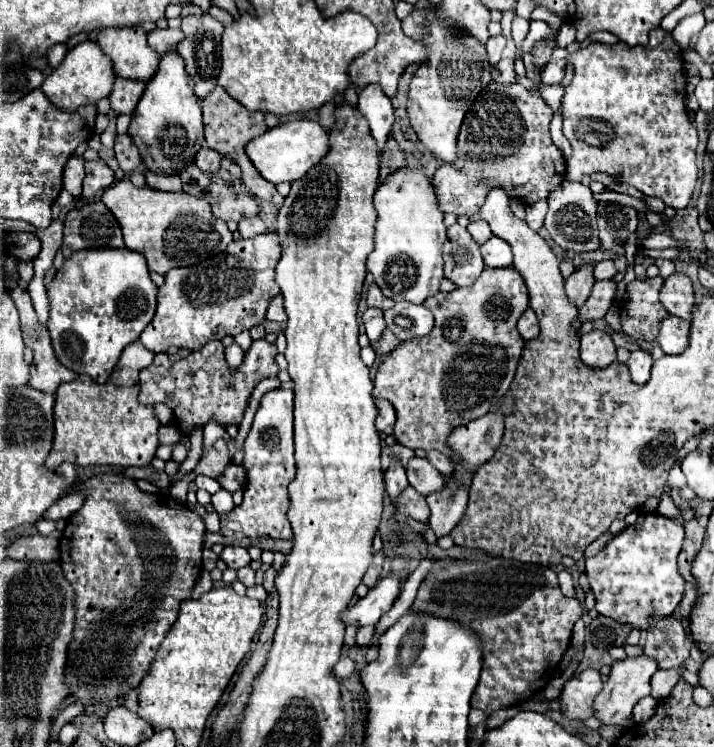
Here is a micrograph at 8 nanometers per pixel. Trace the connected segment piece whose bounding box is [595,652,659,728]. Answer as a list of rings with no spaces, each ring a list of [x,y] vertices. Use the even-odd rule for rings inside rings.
[[[643,652],[639,656],[627,656],[623,660],[615,660],[609,672],[609,678],[605,682],[603,692],[595,700],[595,712],[603,720],[603,724],[619,724],[625,728],[627,718],[631,716],[633,706],[651,694],[651,676],[659,670],[657,662],[651,656],[645,656]]]

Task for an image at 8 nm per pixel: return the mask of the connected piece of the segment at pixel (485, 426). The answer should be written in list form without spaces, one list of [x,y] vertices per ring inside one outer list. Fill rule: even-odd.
[[[495,406],[491,414],[485,414],[475,422],[467,422],[467,426],[455,428],[451,438],[447,438],[447,444],[457,452],[459,458],[463,458],[467,468],[475,472],[499,448],[501,436],[503,414],[499,414],[499,406]]]

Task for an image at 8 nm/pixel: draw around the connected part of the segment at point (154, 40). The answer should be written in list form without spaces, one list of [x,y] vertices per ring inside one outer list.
[[[155,28],[153,32],[149,32],[149,46],[159,54],[167,54],[167,52],[175,52],[177,44],[183,40],[183,32],[179,28]]]

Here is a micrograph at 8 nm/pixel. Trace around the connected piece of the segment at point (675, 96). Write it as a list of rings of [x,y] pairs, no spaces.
[[[657,28],[649,34],[647,46],[629,48],[623,42],[615,46],[591,42],[569,58],[575,66],[575,76],[565,88],[565,96],[561,100],[563,134],[573,148],[573,154],[567,160],[567,178],[581,182],[583,176],[603,172],[617,178],[617,182],[635,186],[645,196],[661,198],[667,206],[677,210],[685,208],[691,202],[697,184],[697,130],[687,116],[681,48],[673,36]]]

